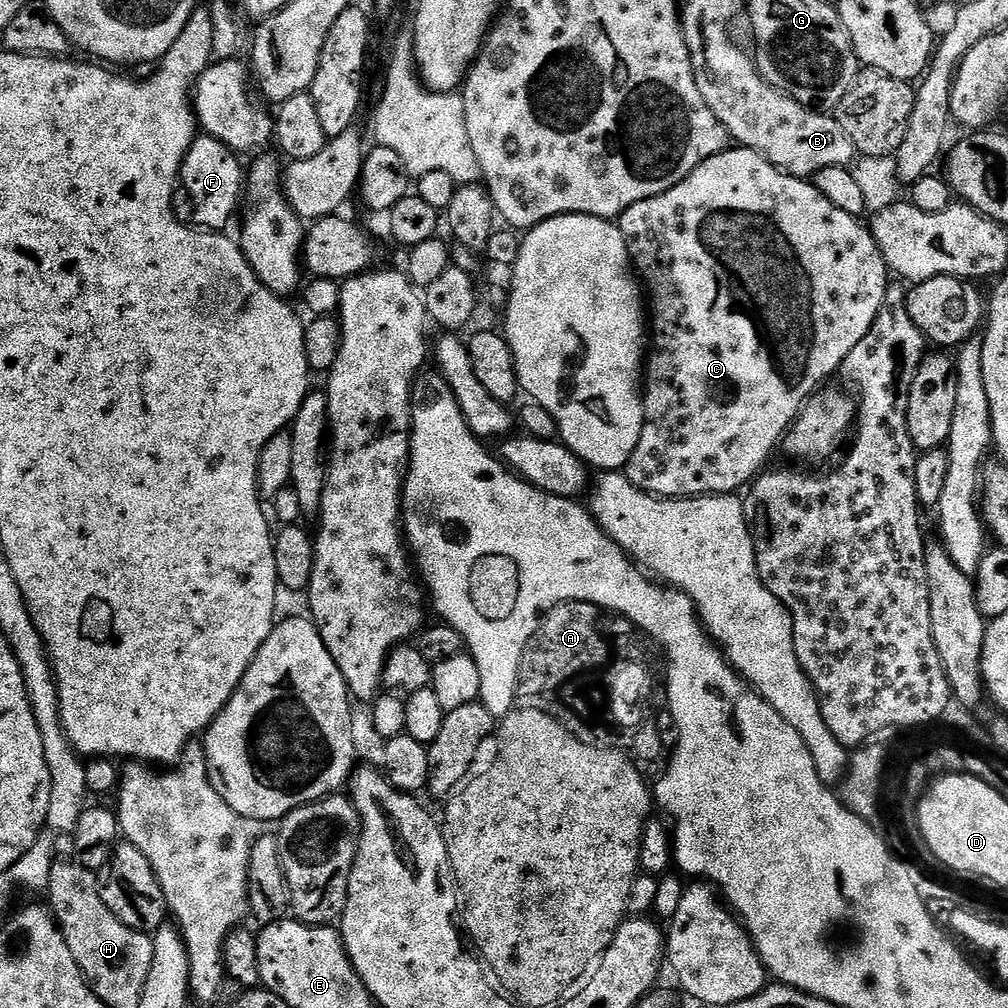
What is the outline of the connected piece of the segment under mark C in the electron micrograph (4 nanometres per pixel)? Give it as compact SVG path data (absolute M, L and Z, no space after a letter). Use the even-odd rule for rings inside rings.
M739 146L729 147L727 150L712 156L706 162L702 162L689 176L682 178L678 186L658 194L654 198L646 198L634 206L630 206L618 217L618 223L622 230L622 238L626 238L628 255L631 256L635 271L646 289L647 299L650 301L650 355L646 360L646 387L644 393L644 425L642 434L638 438L638 446L634 446L634 454L630 454L626 465L626 475L634 486L638 486L644 492L650 492L654 496L665 498L687 498L689 496L723 496L725 494L736 494L741 490L747 489L757 476L765 471L768 459L772 456L772 451L781 447L782 441L793 422L798 419L801 408L808 403L812 393L817 391L825 383L827 376L832 376L841 371L844 367L844 360L866 338L870 326L874 326L874 318L878 318L878 310L882 310L884 299L888 293L890 283L890 273L887 262L882 258L880 247L876 244L876 239L872 237L871 231L867 227L860 225L861 221L855 216L851 216L846 210L839 209L830 202L826 195L816 189L813 181L808 178L791 176L789 172L784 172L781 168L775 168L764 156L758 155L754 150Z

